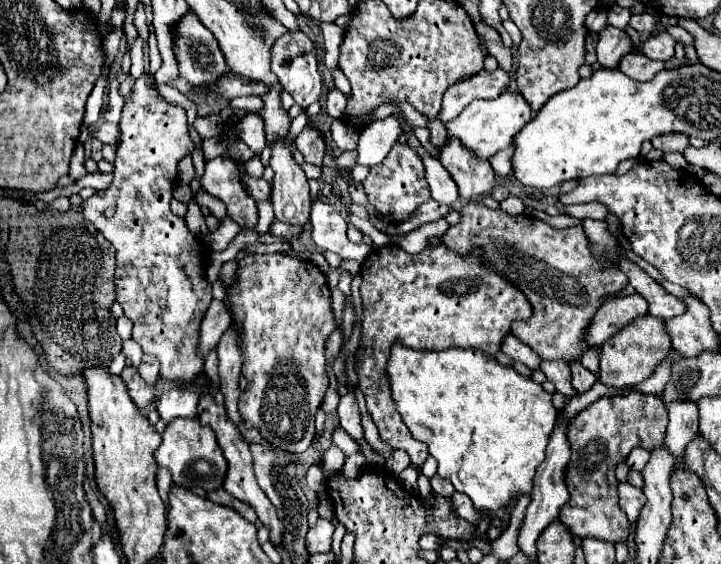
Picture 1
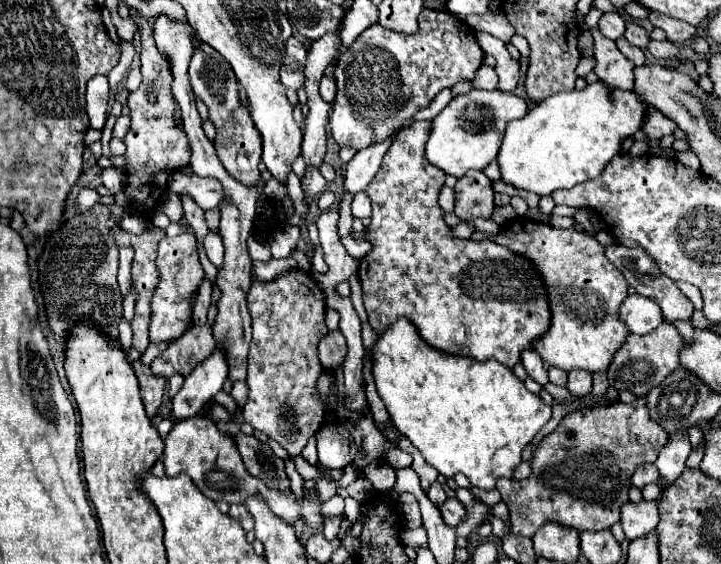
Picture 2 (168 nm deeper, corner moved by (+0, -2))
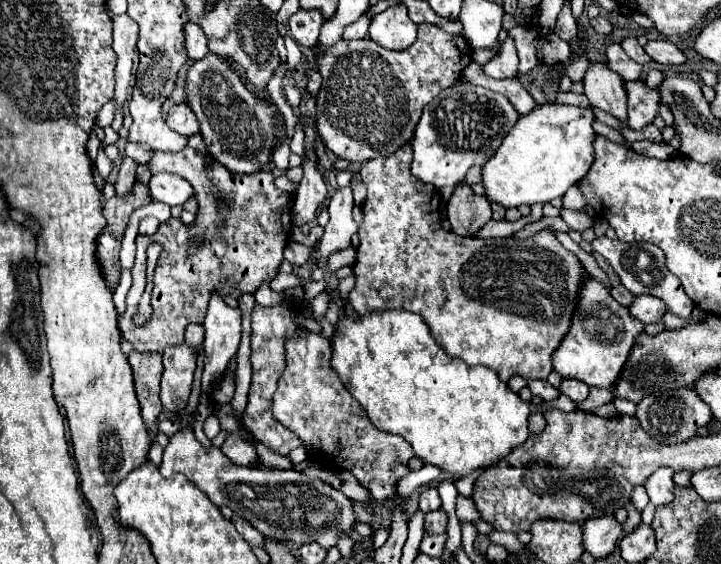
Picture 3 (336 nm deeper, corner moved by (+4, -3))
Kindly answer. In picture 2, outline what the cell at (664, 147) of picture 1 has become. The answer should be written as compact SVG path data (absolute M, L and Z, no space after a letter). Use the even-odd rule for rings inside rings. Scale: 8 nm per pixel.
M647 106L647 112L645 112L643 124L641 124L641 130L647 134L647 138L661 140L665 134L673 134L675 128L677 128L677 124L673 120L669 120L667 116L663 116L653 106Z

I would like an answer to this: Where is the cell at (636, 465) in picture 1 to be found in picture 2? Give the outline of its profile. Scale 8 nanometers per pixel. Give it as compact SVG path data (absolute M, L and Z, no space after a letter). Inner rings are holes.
M643 464L643 468L637 468L635 470L635 476L633 476L633 486L637 486L639 490L643 490L647 484L653 484L657 482L659 478L659 472L653 464Z

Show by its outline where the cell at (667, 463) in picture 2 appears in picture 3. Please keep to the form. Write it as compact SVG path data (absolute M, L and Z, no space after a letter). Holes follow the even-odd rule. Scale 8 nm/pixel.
M659 467L645 481L645 489L647 489L647 495L653 505L659 507L659 505L667 505L673 501L673 489L675 489L673 475L675 475L675 471L671 467Z

